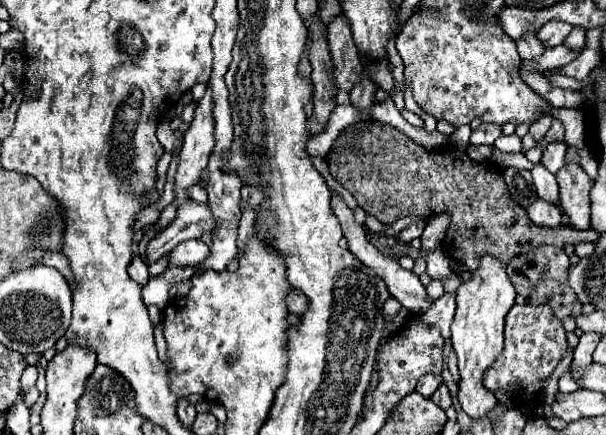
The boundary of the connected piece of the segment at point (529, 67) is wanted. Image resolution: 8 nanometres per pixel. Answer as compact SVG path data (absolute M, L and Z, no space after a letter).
M560 44L560 46L554 46L554 48L546 48L546 52L534 60L522 60L522 66L520 66L520 74L522 72L550 72L554 68L562 68L566 64L570 64L580 52L576 50L570 50L568 46Z

